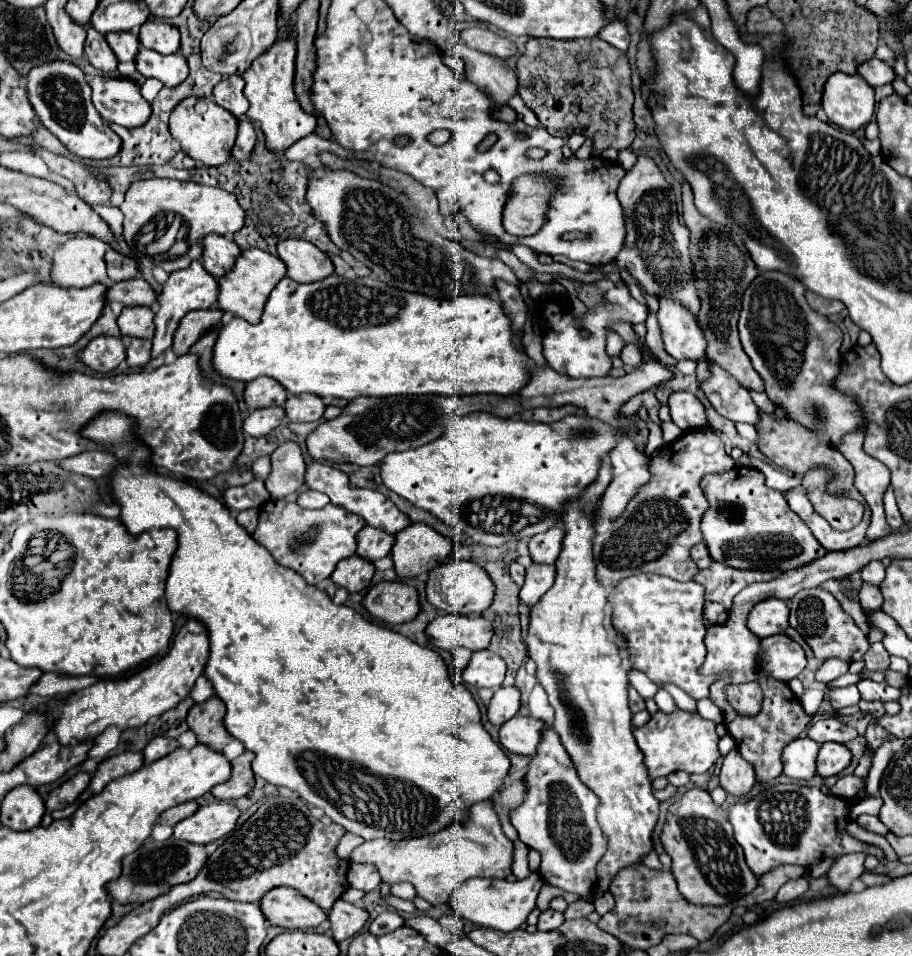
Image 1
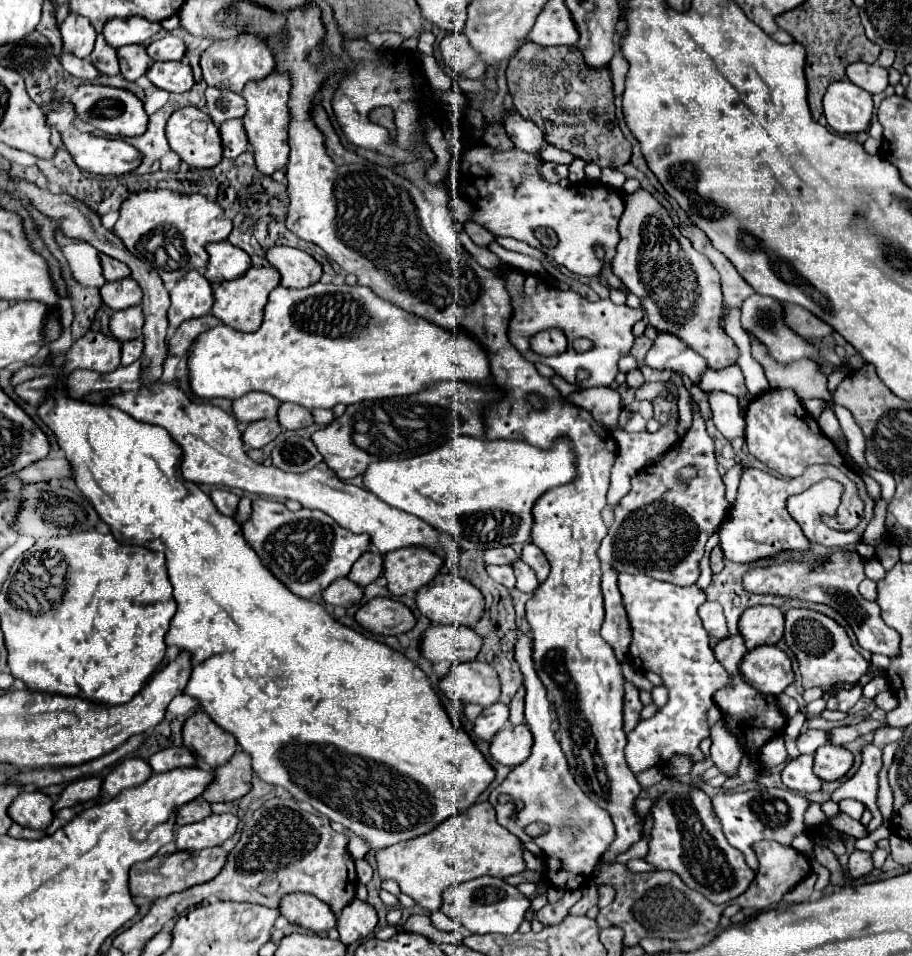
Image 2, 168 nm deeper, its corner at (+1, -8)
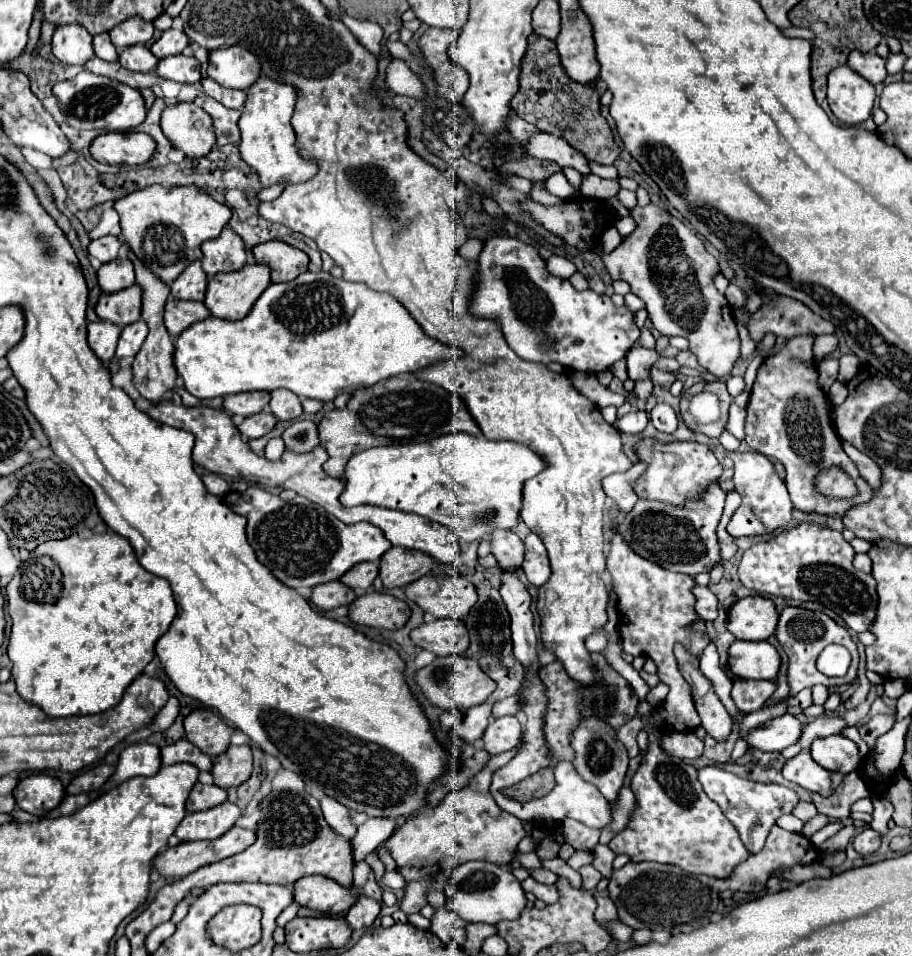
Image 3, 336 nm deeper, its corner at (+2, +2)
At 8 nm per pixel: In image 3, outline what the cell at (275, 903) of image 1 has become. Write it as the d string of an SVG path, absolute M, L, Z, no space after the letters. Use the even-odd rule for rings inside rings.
M305 876L295 882L295 900L301 906L327 912L329 916L347 912L359 896L361 888L343 888L341 884L323 876Z

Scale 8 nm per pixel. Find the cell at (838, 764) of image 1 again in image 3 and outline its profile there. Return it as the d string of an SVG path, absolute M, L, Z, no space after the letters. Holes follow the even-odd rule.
M841 734L819 738L813 742L813 760L831 772L847 776L859 770L859 748Z

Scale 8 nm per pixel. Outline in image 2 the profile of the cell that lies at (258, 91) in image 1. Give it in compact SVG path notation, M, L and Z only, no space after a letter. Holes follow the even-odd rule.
M274 70L266 80L256 80L246 84L242 90L242 96L246 100L246 114L242 118L248 142L254 146L254 160L262 174L270 176L274 170L280 170L288 164L288 126L290 126L290 110L288 110L288 98L290 98L292 82L286 76L286 72Z

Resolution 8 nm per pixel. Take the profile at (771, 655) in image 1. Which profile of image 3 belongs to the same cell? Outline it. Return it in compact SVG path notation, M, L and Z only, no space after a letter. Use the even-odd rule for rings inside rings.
M735 640L729 648L729 668L737 678L775 680L781 658L769 642Z

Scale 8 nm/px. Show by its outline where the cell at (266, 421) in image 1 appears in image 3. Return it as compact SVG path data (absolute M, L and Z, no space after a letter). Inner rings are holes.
M259 412L259 414L253 414L253 416L245 418L237 428L247 438L261 438L261 436L265 436L273 430L275 422L277 420L271 412Z

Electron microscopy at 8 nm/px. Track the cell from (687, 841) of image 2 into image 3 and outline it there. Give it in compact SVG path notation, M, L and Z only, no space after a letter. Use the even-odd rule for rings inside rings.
M615 634L609 636L609 642L601 654L609 662L609 666L613 666L631 684L633 692L637 694L639 698L637 714L645 722L645 730L649 734L649 748L635 776L631 778L631 790L635 794L637 806L629 818L627 828L621 830L609 842L609 848L615 854L627 854L633 862L653 860L681 866L683 870L689 870L693 874L727 878L739 862L747 860L749 852L743 846L735 826L725 818L721 808L713 800L709 800L707 794L703 792L703 786L697 780L697 768L687 760L663 752L663 748L659 746L663 732L651 726L649 722L653 706L647 702L647 692L651 688L645 684L639 672L621 658L621 652L623 652L621 640Z

